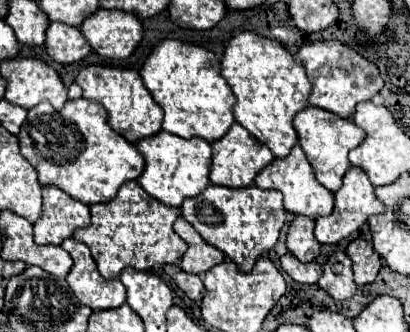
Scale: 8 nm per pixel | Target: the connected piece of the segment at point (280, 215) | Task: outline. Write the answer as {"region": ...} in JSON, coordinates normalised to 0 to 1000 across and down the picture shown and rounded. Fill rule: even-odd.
{"region":[[[507,557],[483,593],[459,593],[444,611],[444,654],[473,678],[502,732],[546,756],[585,816],[615,816],[624,780],[673,738],[698,666],[698,636],[688,623],[688,581],[673,569],[644,575],[624,557],[590,569]]]}

